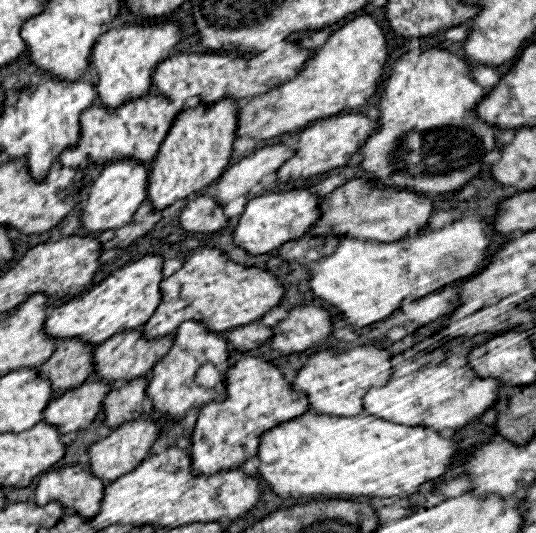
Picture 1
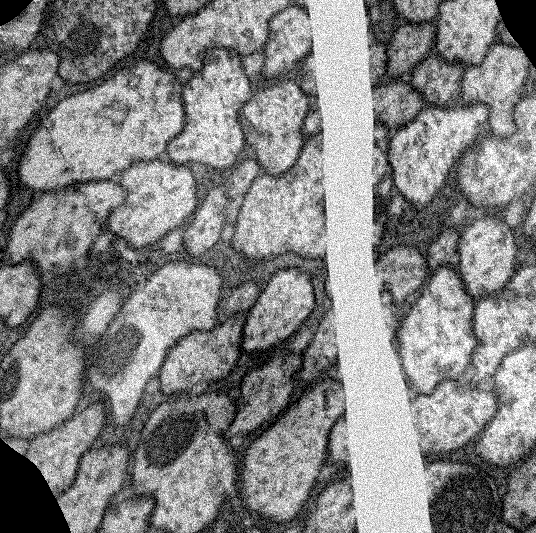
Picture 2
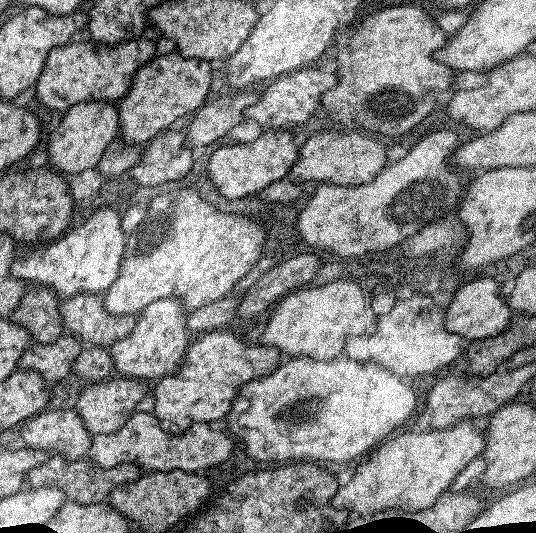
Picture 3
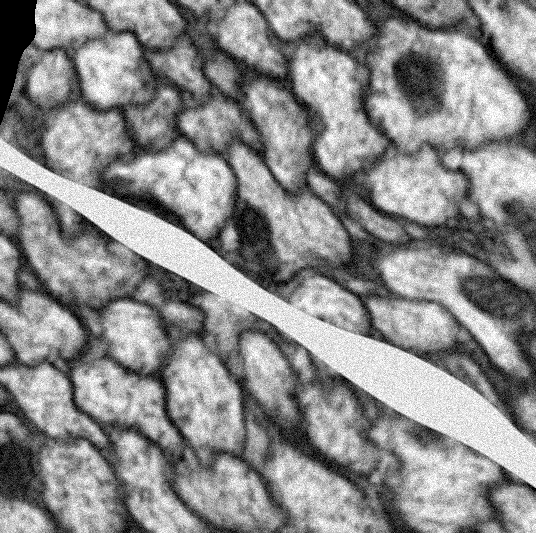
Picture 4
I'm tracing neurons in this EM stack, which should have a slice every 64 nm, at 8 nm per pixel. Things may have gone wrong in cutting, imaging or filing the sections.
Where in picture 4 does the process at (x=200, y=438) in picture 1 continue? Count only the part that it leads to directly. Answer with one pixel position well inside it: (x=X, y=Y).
(x=320, y=75)

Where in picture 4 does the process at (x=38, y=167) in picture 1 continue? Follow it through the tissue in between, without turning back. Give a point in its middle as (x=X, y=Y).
(x=45, y=392)

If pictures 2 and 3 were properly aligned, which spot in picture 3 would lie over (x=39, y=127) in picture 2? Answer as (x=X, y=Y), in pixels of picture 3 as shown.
(x=371, y=447)

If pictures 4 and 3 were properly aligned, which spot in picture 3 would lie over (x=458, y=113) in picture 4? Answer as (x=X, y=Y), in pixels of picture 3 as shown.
(x=356, y=385)

